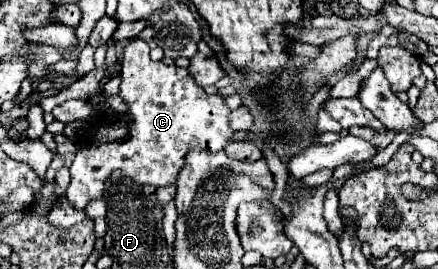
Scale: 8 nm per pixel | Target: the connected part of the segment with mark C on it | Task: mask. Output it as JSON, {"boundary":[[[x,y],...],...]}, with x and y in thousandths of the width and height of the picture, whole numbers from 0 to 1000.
{"boundary":[[[304,149],[281,201],[272,357],[290,387],[290,506],[267,528],[199,528],[162,610],[162,684],[148,736],[176,781],[194,781],[217,736],[235,736],[240,669],[258,632],[281,632],[308,684],[390,691],[422,617],[422,572],[454,543],[473,565],[500,565],[532,520],[537,483],[523,468],[527,409],[505,349],[473,349],[441,305],[427,253],[377,245],[340,216],[340,164]]]}

